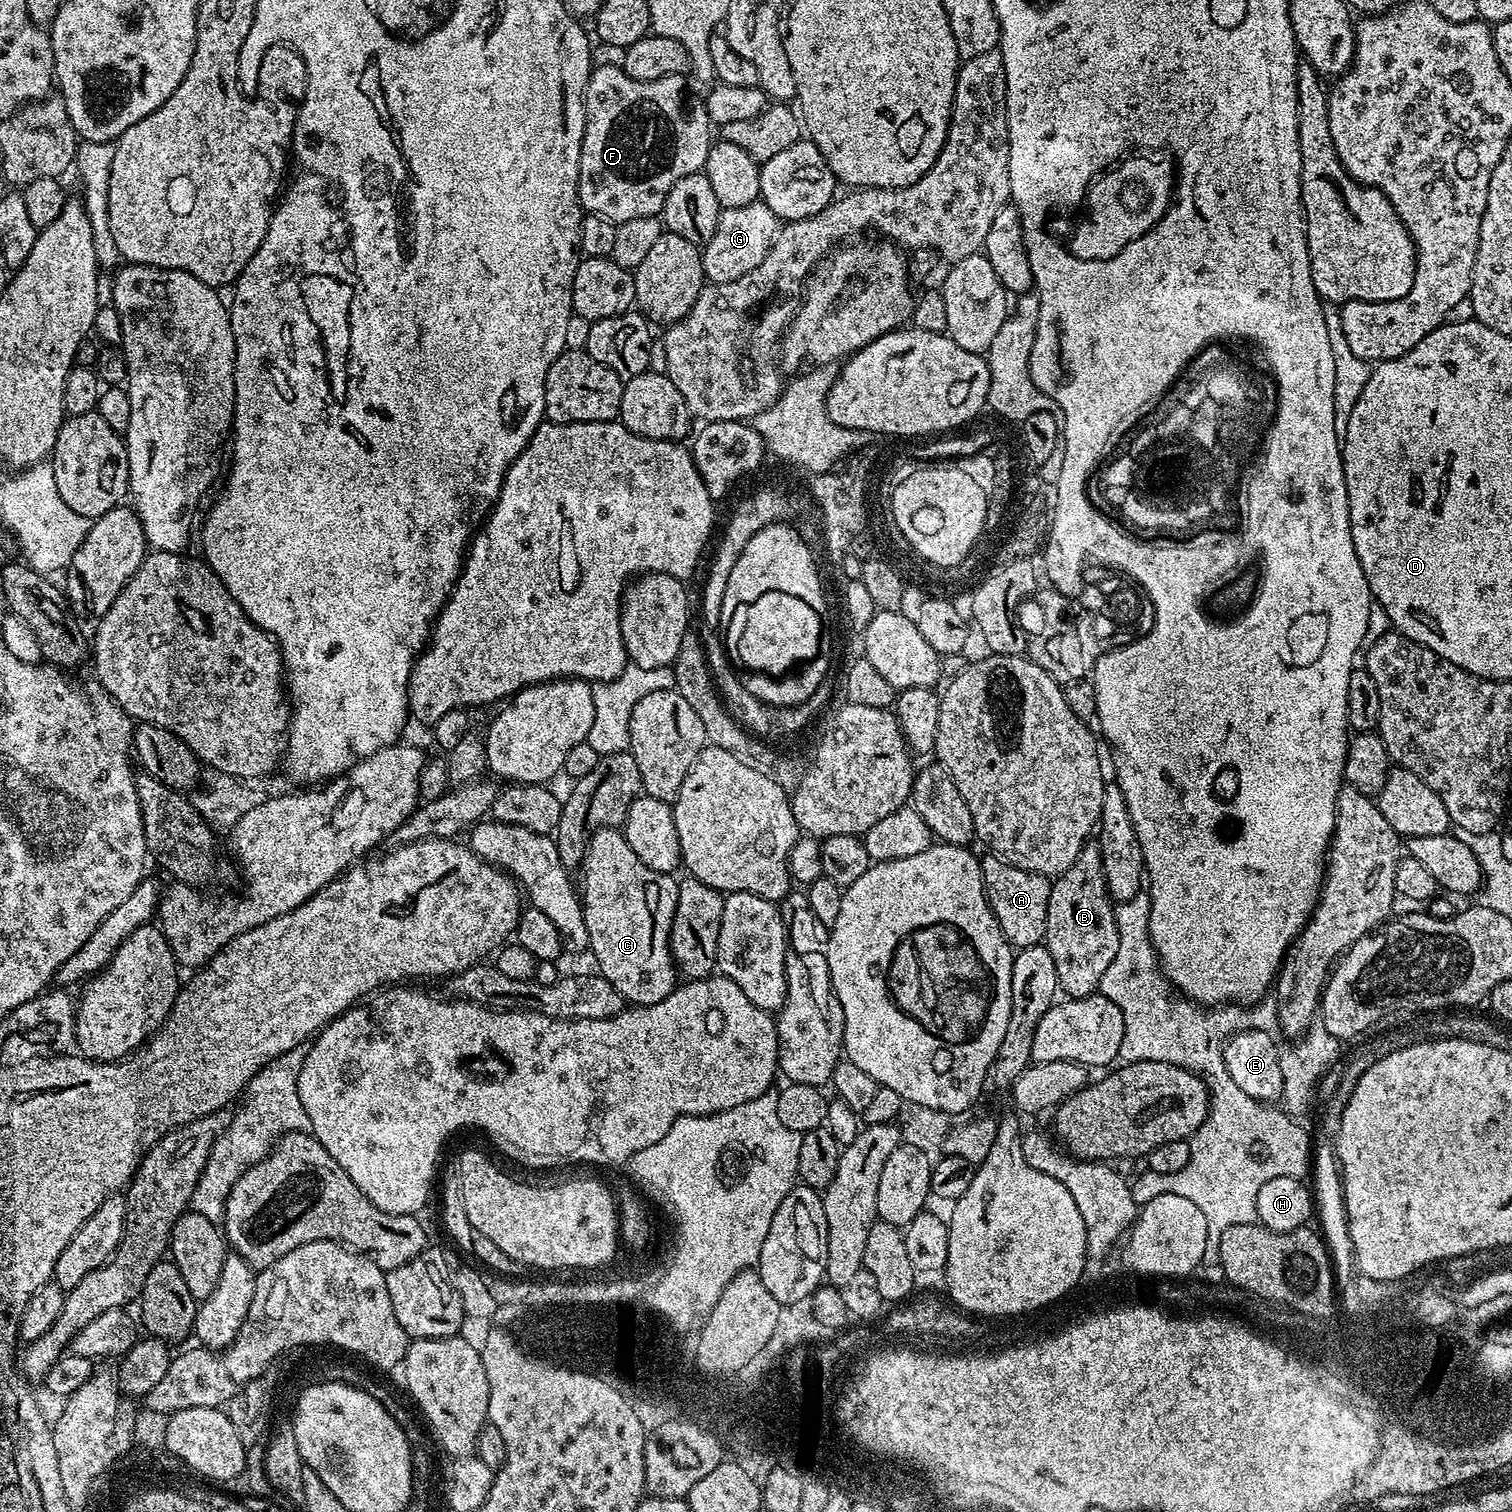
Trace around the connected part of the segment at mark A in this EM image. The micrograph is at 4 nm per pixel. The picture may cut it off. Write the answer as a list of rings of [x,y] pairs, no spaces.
[[[988,854],[988,857],[985,855],[980,861],[980,869],[984,875],[984,893],[988,895],[988,904],[1009,945],[1022,949],[1041,943],[1046,930],[1048,899],[1052,889],[1049,877],[1016,868],[995,854]]]

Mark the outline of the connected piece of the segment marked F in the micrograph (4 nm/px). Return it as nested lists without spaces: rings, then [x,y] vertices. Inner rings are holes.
[[[597,63],[584,87],[584,137],[580,147],[580,177],[576,189],[585,213],[601,216],[618,225],[630,218],[660,216],[666,194],[678,178],[703,169],[714,143],[714,125],[708,119],[704,101],[688,89],[683,75],[654,78],[654,82],[638,82],[616,64]]]

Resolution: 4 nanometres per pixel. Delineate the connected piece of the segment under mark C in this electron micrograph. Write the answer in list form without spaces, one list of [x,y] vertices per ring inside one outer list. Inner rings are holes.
[[[616,826],[597,828],[588,837],[588,848],[582,861],[583,872],[582,903],[588,948],[596,959],[599,974],[613,984],[614,990],[629,1005],[662,1002],[662,998],[666,998],[666,994],[670,994],[678,984],[678,972],[674,967],[672,951],[668,948],[672,919],[678,902],[677,881],[669,873],[650,870],[650,866],[646,866],[646,862],[642,862],[642,858],[630,850],[623,831]]]

